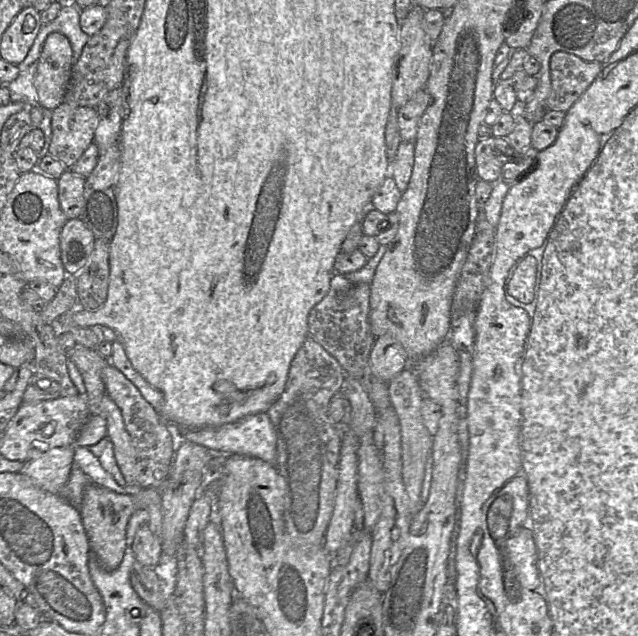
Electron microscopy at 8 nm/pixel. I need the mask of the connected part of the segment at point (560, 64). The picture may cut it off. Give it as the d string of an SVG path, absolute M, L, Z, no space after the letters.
M555 52L550 58L551 91L546 99L546 110L567 113L599 75L602 63L588 62L565 52Z

